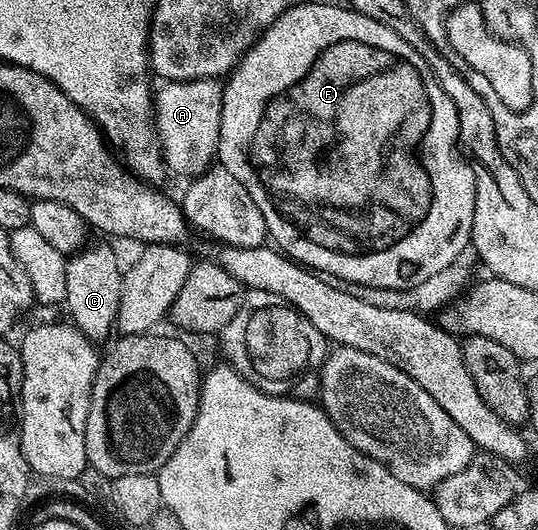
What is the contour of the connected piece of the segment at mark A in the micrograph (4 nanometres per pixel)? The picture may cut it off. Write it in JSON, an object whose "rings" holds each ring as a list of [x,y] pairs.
{"rings":[[[196,78],[186,82],[158,85],[153,102],[153,117],[166,167],[192,180],[214,165],[219,144],[219,126],[223,112],[224,85],[215,78]]]}

